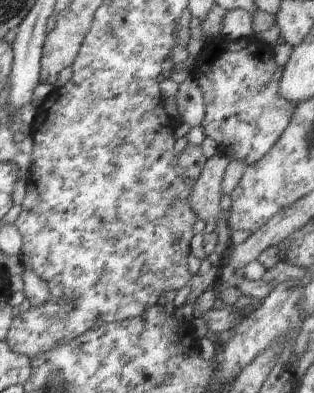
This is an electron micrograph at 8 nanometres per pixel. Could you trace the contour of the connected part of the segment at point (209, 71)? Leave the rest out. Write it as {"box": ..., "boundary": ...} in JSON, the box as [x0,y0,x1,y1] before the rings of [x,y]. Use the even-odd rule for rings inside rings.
{"box":[190,34,296,165],"boundary":[[[218,34],[216,37],[206,37],[206,40],[203,49],[207,46],[213,54],[207,62],[203,62],[203,66],[195,66],[193,73],[190,73],[204,96],[206,115],[200,126],[203,127],[206,136],[213,138],[220,151],[227,155],[231,161],[240,160],[246,165],[255,164],[271,150],[271,147],[283,134],[296,107],[295,103],[290,103],[280,94],[279,81],[284,66],[271,59],[269,48],[257,46],[250,38],[231,40]]]}

